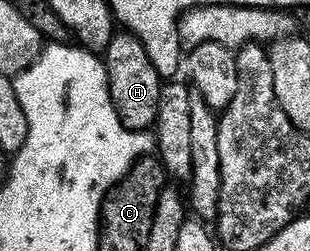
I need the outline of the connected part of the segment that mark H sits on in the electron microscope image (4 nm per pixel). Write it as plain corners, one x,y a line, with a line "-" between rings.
115,34
109,49
104,52
104,62
110,78
112,105
122,118
122,123
132,131
149,132
158,121
164,81
156,73
156,65
152,65
144,45
135,35

